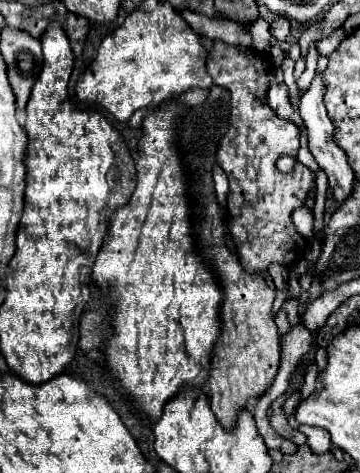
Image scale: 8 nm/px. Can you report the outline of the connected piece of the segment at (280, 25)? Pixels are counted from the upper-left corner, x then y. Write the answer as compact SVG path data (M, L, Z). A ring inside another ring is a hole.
M277 18L277 20L273 20L271 22L271 36L275 38L275 40L285 40L287 38L287 30L289 30L289 20L285 20L285 18Z

